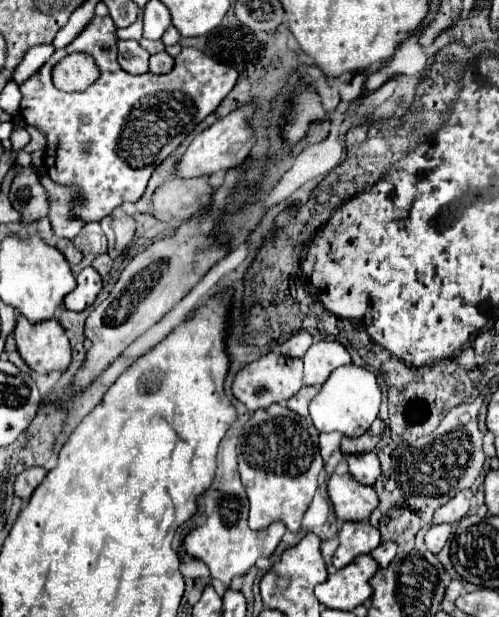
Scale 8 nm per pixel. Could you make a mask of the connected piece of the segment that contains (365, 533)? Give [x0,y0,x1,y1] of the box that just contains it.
[334,523,380,567]

